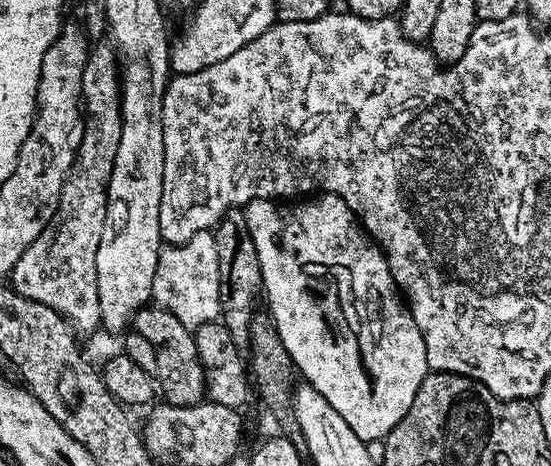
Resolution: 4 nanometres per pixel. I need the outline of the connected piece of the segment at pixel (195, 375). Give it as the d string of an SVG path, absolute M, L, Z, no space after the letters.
M148 305L135 314L133 330L141 334L142 337L147 337L149 344L153 345L157 357L157 371L154 378L157 380L158 390L161 395L164 395L162 398L178 407L191 407L195 403L204 402L207 382L203 376L203 366L197 357L192 328L181 325L181 321L177 321L177 317L173 317L173 313L169 313L169 309L158 305Z

